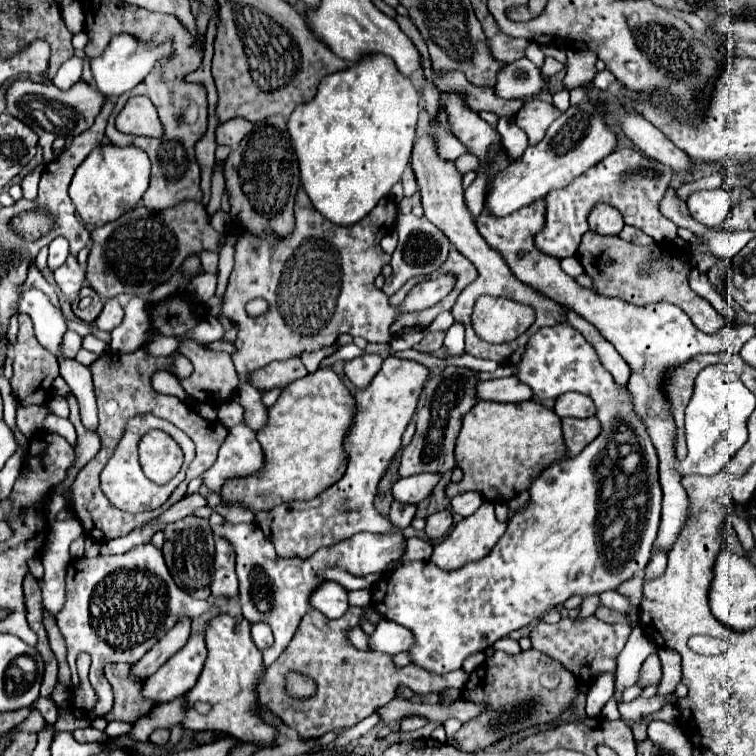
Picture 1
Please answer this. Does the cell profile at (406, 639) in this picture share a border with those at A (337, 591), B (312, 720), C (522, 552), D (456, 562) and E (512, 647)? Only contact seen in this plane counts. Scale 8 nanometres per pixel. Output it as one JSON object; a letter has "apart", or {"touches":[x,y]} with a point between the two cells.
{"A":"apart","B":{"touches":[382,651]},"C":{"touches":[405,627]},"D":"apart","E":"apart"}

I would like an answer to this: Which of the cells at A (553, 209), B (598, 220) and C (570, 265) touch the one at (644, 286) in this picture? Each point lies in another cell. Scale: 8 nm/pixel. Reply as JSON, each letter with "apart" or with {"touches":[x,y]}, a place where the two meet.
{"A":{"touches":[580,241]},"B":{"touches":[601,234]},"C":{"touches":[580,263]}}

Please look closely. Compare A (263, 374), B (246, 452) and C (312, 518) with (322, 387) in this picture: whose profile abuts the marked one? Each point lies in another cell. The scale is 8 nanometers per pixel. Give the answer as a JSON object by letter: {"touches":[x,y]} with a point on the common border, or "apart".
{"A":{"touches":[295,380]},"B":{"touches":[250,473]},"C":{"touches":[334,481]}}

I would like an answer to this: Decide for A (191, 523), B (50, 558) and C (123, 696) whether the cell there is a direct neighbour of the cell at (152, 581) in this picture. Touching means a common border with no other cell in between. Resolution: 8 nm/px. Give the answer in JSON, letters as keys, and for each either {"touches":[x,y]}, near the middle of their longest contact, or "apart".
{"A":{"touches":[175,580]},"B":{"touches":[64,587]},"C":{"touches":[109,682]}}

